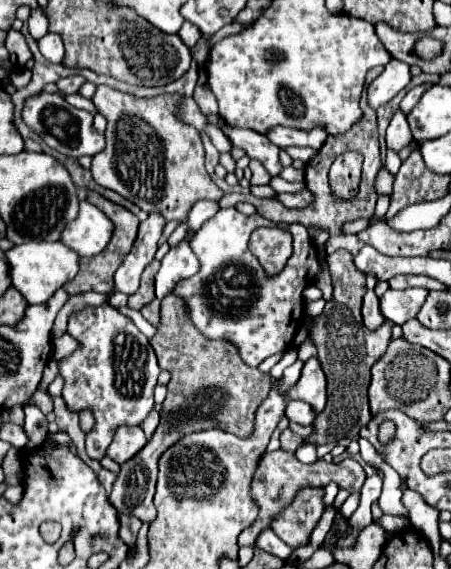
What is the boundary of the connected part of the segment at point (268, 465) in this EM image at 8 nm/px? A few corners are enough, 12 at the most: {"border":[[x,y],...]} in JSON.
{"border":[[289,451],[261,457],[251,481],[259,517],[239,535],[250,546],[301,487],[361,491],[353,459],[305,465]]}

